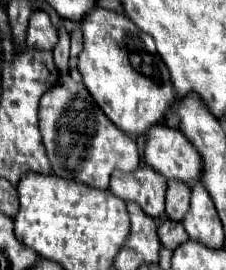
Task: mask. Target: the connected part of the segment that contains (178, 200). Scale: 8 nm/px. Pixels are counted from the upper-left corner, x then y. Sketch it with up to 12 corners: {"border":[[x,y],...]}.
{"border":[[167,180],[165,214],[183,220],[189,210],[191,188]]}

